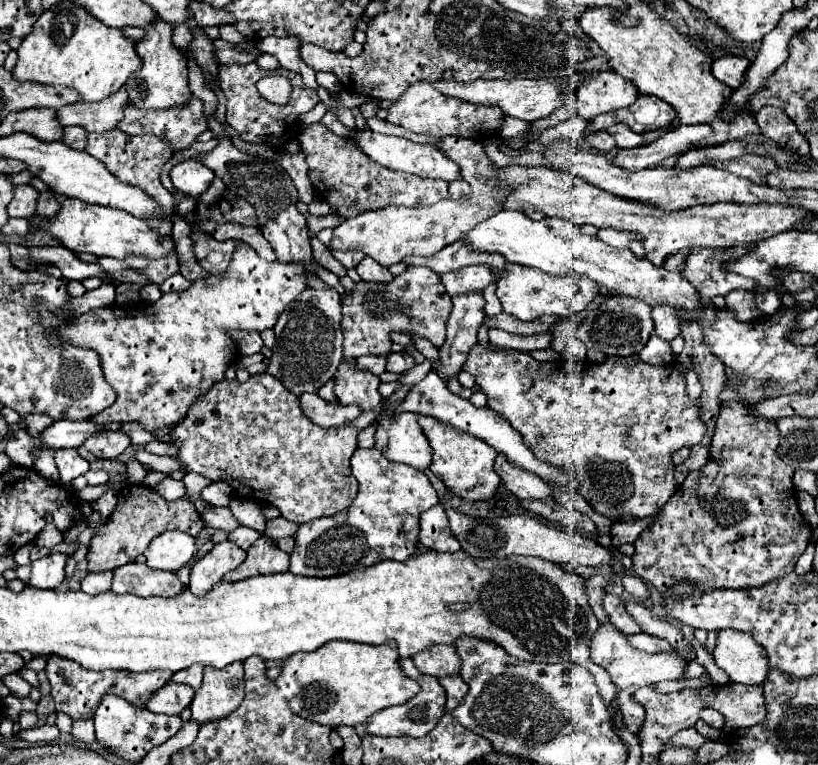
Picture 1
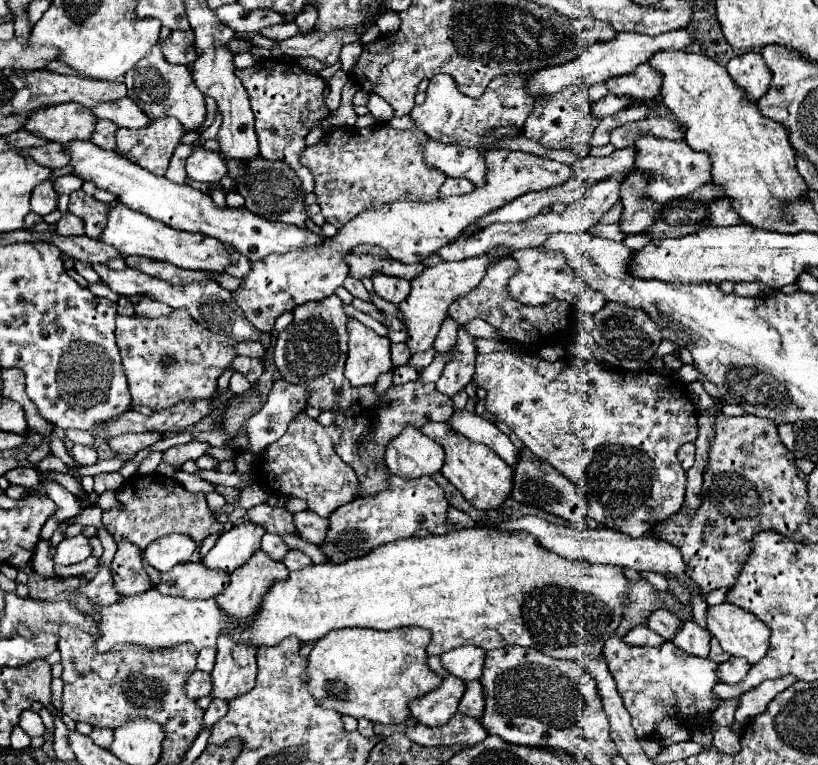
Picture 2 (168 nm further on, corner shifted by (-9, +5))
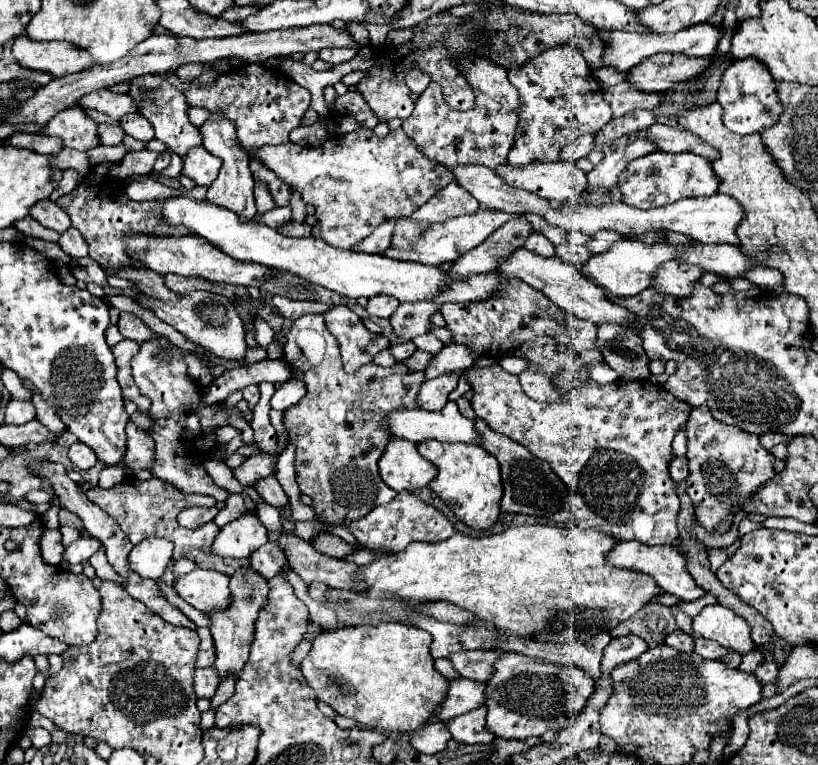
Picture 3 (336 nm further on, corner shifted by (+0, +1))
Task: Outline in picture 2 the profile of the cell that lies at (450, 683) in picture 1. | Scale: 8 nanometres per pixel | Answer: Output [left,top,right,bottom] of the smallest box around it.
[460,680,484,720]

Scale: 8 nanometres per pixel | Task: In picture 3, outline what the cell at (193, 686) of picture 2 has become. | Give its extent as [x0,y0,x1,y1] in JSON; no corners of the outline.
[193,668,217,698]

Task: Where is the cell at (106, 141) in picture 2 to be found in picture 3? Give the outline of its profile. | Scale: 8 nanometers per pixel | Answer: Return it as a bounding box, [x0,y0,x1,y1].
[99,124,125,146]

